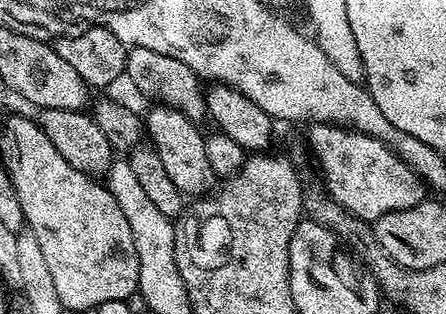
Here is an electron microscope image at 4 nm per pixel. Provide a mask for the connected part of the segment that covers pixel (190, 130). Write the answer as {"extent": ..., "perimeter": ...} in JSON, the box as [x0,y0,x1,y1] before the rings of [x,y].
{"extent":[145,103,213,197],"perimeter":[[[156,103],[151,107],[155,108],[145,112],[145,132],[155,142],[153,150],[164,163],[169,178],[173,178],[173,186],[177,186],[184,197],[206,197],[212,191],[213,173],[209,166],[209,154],[205,154],[207,141],[204,133],[199,133],[200,125],[167,104]]]}

